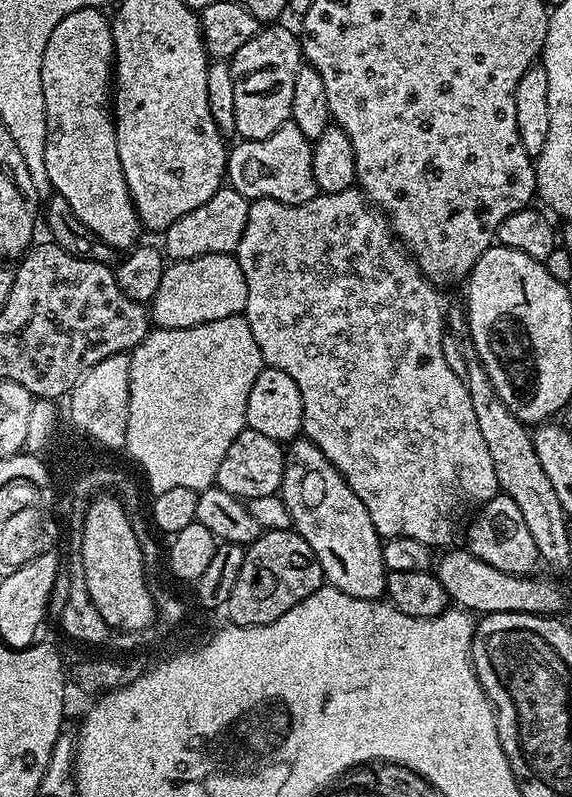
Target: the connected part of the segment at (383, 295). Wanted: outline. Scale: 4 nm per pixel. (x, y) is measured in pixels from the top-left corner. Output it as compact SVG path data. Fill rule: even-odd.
M355 187L347 188L344 192L316 194L304 204L253 200L249 203L248 221L234 255L246 278L246 306L242 315L248 321L250 334L262 354L265 365L277 373L285 372L296 383L296 388L300 391L300 404L304 407L303 435L311 440L314 446L318 446L325 460L362 502L366 514L370 516L370 522L376 527L377 534L381 538L414 538L429 546L450 543L456 536L456 527L459 526L460 519L497 496L500 487L494 474L494 462L490 462L490 450L486 450L482 430L478 430L478 418L474 415L474 402L470 402L467 383L457 369L456 373L448 365L448 360L444 357L444 348L440 345L439 334L424 321L424 312L432 312L436 308L433 287L394 243L385 221L369 207Z

